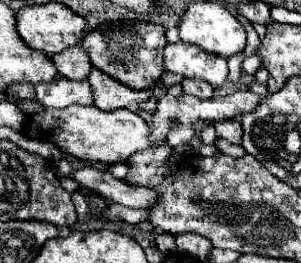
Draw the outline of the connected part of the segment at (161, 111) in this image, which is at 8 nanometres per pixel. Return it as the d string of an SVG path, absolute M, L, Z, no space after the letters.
M236 92L236 94L228 94L228 96L214 96L214 98L208 98L208 100L202 100L202 98L196 98L196 96L188 96L188 94L182 94L182 96L164 94L158 100L158 108L156 108L152 120L148 122L150 124L150 142L152 142L152 146L160 146L166 140L168 132L172 130L174 122L176 124L184 124L184 126L192 126L192 124L196 124L200 120L212 120L212 122L236 120L242 114L254 112L256 106L262 100L264 100L264 94L254 94L254 92Z

